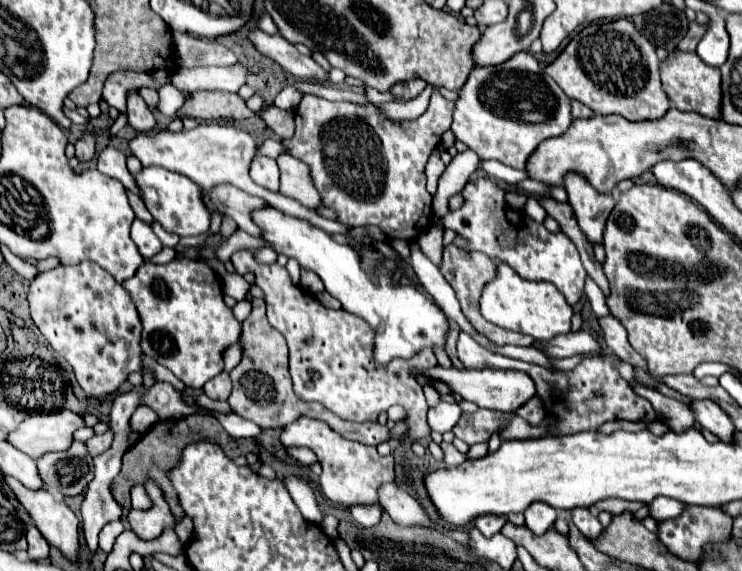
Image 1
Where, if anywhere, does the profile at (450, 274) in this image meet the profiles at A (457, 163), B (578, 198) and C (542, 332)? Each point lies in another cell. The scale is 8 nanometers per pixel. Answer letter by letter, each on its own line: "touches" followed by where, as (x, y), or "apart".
A: apart
B: apart
C: touches (494, 323)

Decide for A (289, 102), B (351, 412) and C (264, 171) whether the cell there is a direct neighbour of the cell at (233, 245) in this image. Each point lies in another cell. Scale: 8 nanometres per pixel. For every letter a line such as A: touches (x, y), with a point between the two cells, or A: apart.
A: apart
B: touches (239, 250)
C: apart

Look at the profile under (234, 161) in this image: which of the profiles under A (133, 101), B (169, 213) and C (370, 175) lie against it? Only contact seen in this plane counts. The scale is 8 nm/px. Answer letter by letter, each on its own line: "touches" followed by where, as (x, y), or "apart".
A: touches (147, 130)
B: touches (176, 172)
C: touches (343, 224)

